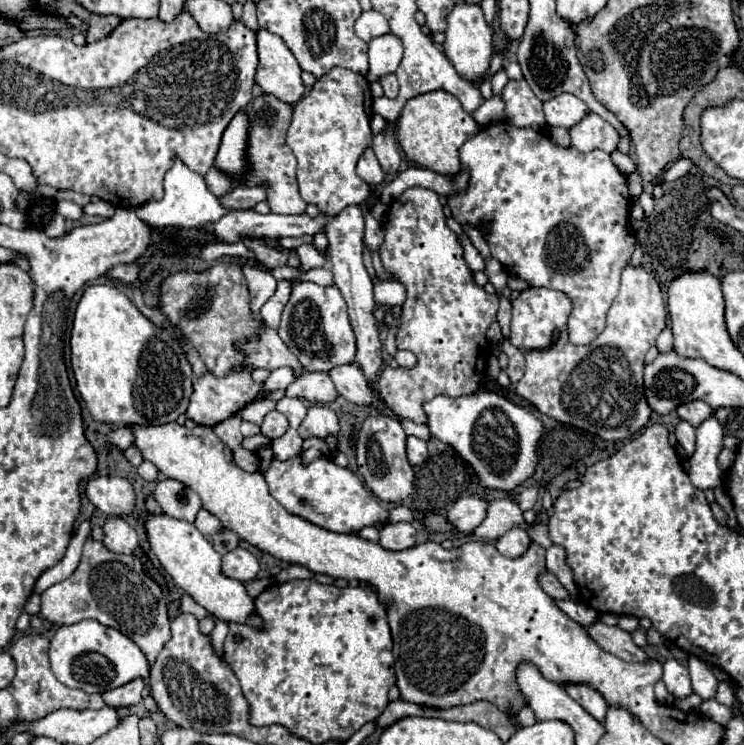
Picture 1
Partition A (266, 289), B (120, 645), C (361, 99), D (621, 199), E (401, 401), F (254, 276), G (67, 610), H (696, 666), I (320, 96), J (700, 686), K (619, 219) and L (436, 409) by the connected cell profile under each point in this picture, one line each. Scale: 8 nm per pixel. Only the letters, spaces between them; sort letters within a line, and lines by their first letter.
A F
B
C I
D K
E
G
H J
L

